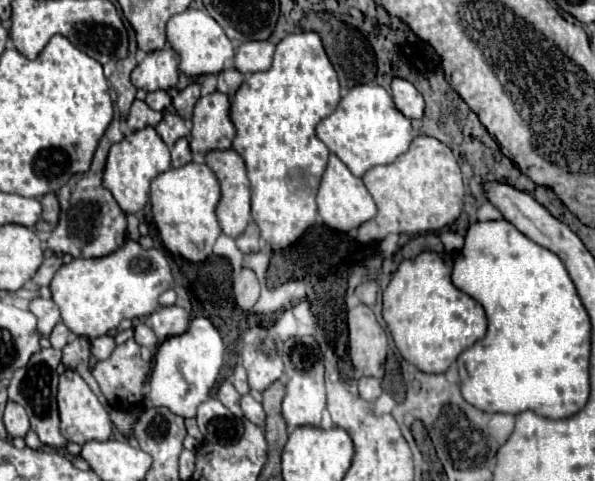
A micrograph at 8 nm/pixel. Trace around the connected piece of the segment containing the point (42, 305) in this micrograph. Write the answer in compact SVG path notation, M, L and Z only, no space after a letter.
M34 298L30 302L30 312L38 318L38 332L42 336L50 336L52 328L60 322L60 312L54 300L44 300L44 298Z

